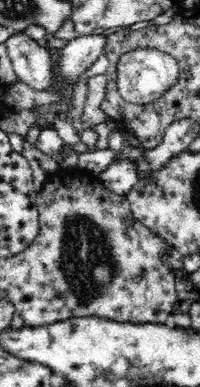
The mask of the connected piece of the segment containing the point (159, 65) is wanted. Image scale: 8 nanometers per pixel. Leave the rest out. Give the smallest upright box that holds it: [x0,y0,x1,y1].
[116,48,178,103]

